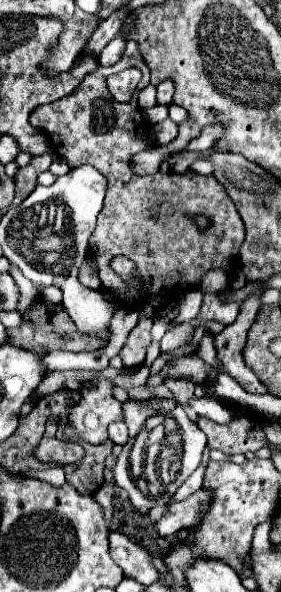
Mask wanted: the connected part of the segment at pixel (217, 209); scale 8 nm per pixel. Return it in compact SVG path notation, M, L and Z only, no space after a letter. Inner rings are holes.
M132 41L126 43L122 61L88 73L74 93L32 111L30 123L48 133L54 151L64 157L70 167L88 163L108 179L108 192L98 215L98 225L90 237L90 255L96 259L100 281L118 291L126 283L122 283L122 279L110 269L110 259L116 255L132 259L138 267L138 277L144 289L130 299L130 305L150 303L156 307L160 299L170 303L170 299L176 299L180 289L188 291L200 285L200 279L208 269L222 267L228 273L234 273L234 269L238 269L238 249L244 239L244 223L234 201L212 175L196 177L188 171L182 175L156 173L136 177L132 173L130 157L148 149L142 139L146 119L136 103L136 93L128 103L118 103L106 87L108 75L128 67L138 67L140 71L146 71L146 77L150 77L150 69L140 59L138 45ZM190 213L206 213L210 227L200 231L194 221L188 219Z

